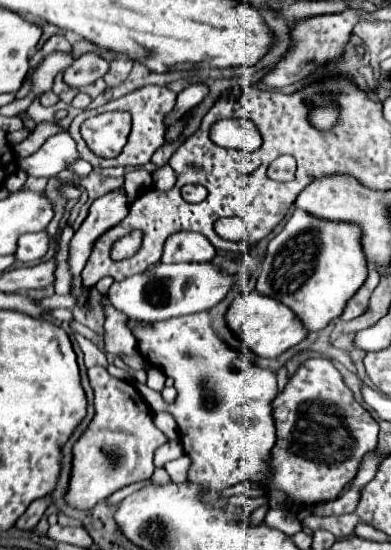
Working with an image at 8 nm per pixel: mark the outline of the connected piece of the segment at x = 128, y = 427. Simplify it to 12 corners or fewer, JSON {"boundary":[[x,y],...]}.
{"boundary":[[90,368],[96,416],[74,446],[78,510],[154,472],[168,442],[130,382]]}

